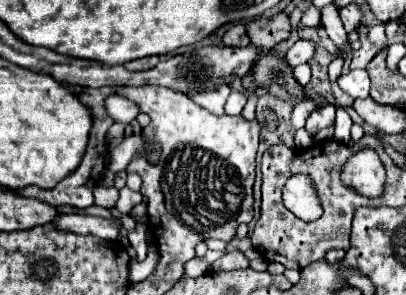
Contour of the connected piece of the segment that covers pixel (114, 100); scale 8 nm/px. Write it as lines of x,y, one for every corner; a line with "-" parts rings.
112,95
106,99
106,109
110,113
110,117
118,123
128,125
132,119
136,119
136,115
140,113
138,105
130,99
124,99
122,95

